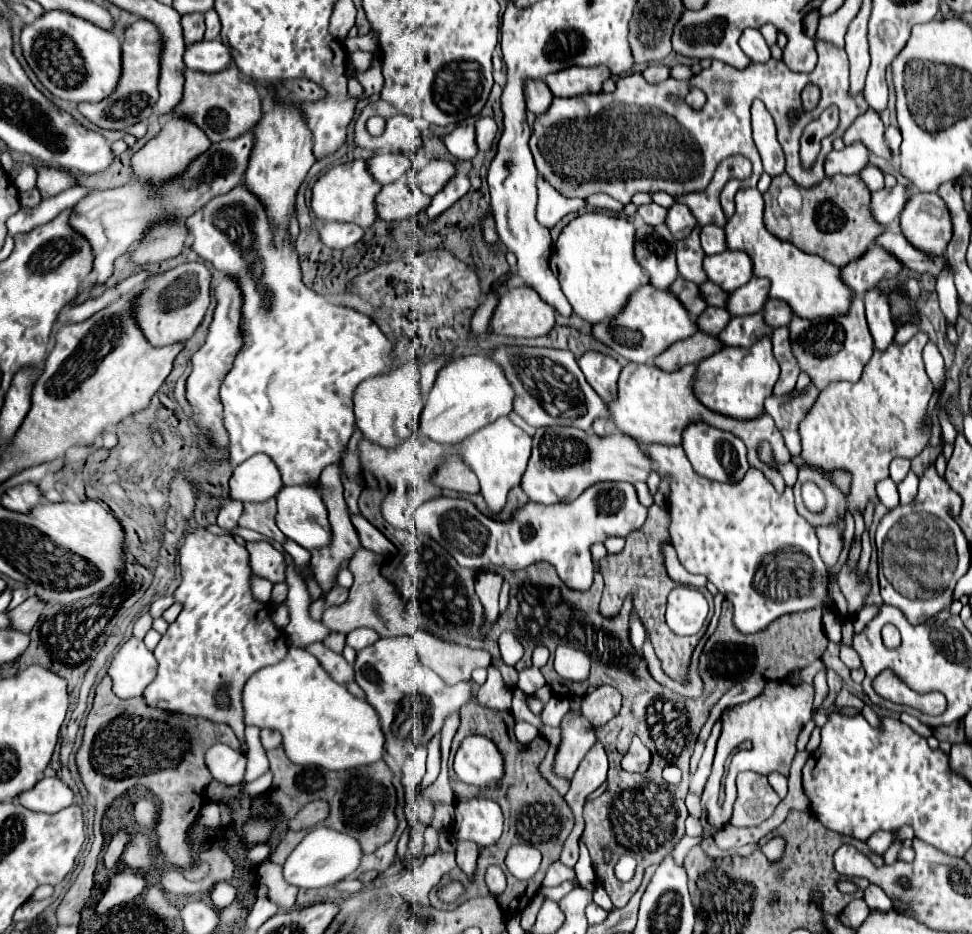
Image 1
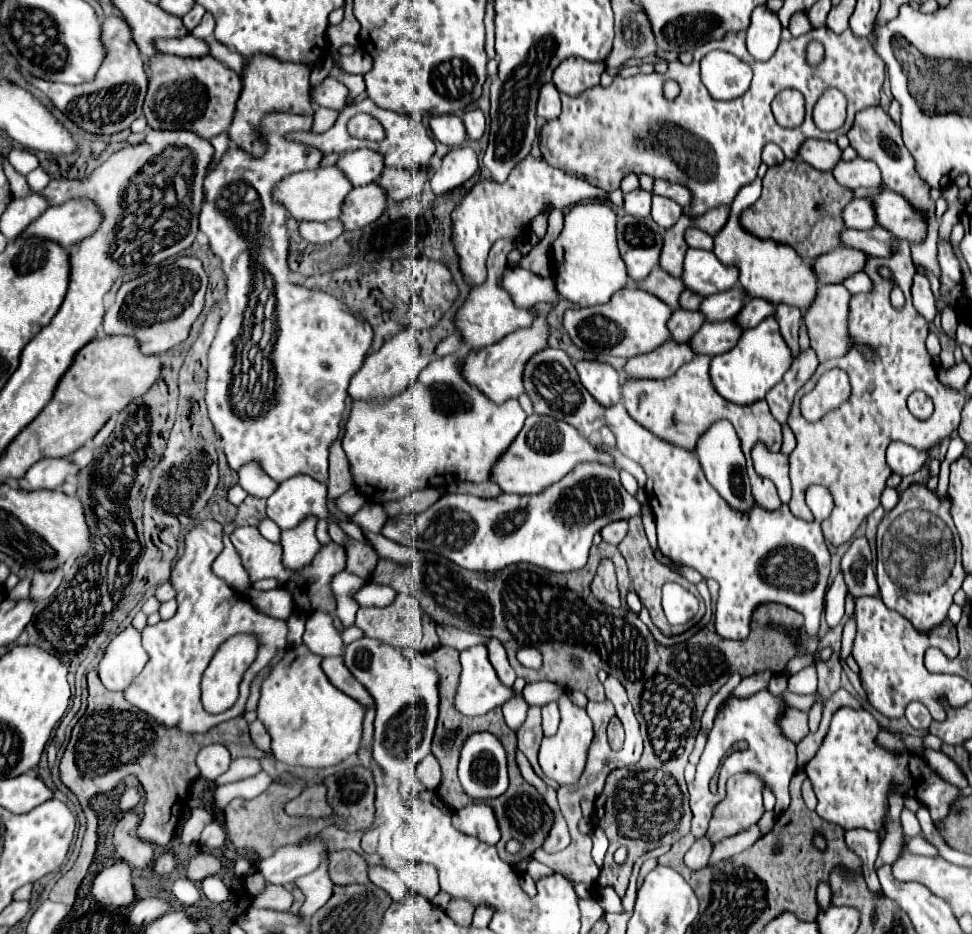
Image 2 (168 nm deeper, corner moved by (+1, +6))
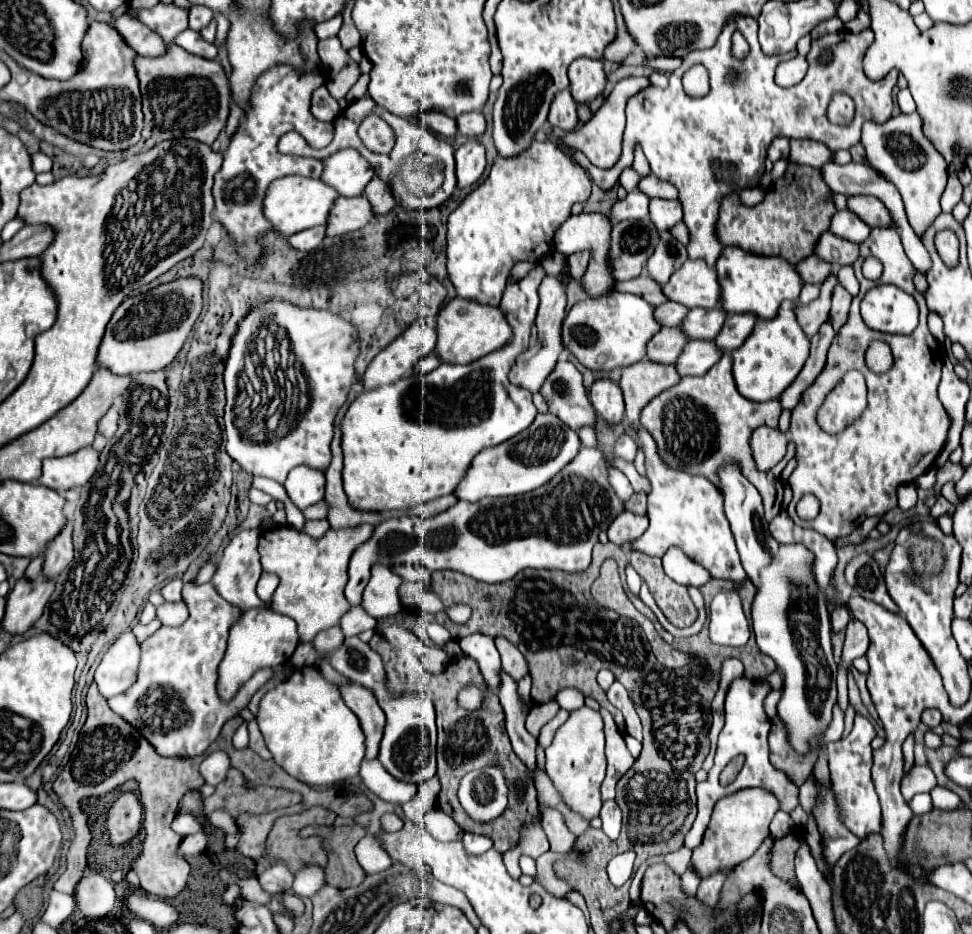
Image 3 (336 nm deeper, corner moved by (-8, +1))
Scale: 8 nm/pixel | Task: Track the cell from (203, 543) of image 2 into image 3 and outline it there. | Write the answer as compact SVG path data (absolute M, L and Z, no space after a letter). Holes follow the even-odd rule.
M192 582L184 584L182 596L190 608L188 620L178 628L162 626L148 640L144 640L140 646L142 654L140 654L136 682L120 696L114 696L108 700L110 710L114 710L116 716L122 716L122 720L126 720L128 724L134 724L134 728L138 728L142 732L142 736L146 740L150 740L150 744L154 746L154 750L160 756L172 756L172 758L190 758L190 756L202 754L218 738L224 722L238 716L238 710L246 708L250 698L254 696L254 692L272 676L270 668L258 670L246 684L242 684L242 688L234 694L232 700L222 700L216 690L218 664L224 658L230 624L234 620L238 620L242 610L234 608L230 602L226 602L222 596L218 596L218 592L214 590L212 584L202 584L202 586L194 586ZM154 684L174 684L174 692L182 700L182 710L190 716L186 720L186 724L172 728L166 734L152 732L138 718L140 696L146 694L148 686L154 686Z

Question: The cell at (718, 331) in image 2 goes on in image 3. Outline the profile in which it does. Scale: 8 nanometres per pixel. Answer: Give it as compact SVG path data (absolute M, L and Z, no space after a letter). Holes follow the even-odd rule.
M690 340L682 350L682 356L676 360L676 368L680 376L702 376L710 366L720 360L722 352L714 342L706 340Z

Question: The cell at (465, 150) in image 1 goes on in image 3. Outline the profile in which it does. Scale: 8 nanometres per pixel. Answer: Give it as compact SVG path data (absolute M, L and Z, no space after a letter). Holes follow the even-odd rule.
M420 112L420 118L436 134L450 136L450 138L456 136L456 120L450 116L446 116L442 112Z

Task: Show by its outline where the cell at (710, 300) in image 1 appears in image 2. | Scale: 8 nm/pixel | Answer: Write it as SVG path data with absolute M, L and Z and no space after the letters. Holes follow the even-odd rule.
M683 291L679 303L681 303L681 309L699 309L703 299L705 299L703 295L693 295L693 291Z

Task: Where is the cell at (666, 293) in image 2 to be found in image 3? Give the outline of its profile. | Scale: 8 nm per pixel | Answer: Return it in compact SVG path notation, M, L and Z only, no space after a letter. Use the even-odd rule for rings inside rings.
M642 274L634 280L626 280L626 282L616 282L614 284L616 292L630 292L636 296L642 296L650 306L660 306L666 302L666 296L660 290L660 284L656 284L650 276Z

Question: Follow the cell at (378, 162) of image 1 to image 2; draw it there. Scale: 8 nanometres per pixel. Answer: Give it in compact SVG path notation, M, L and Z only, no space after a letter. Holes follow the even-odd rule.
M359 149L353 153L341 155L337 161L337 167L345 171L347 179L355 187L361 187L361 185L375 183L381 177L381 171L385 169L385 161L373 149Z

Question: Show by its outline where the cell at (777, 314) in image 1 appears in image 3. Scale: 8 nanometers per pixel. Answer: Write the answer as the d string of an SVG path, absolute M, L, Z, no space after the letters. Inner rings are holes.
M752 314L728 316L720 334L714 338L714 344L724 352L732 352L734 348L740 348L744 340L750 336L754 324L756 324L756 318Z

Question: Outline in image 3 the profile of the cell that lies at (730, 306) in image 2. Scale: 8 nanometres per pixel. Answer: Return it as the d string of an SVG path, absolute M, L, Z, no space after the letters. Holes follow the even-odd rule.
M694 308L686 314L686 320L682 320L678 328L686 334L688 340L714 340L724 320L726 312L722 308L712 308L712 310Z

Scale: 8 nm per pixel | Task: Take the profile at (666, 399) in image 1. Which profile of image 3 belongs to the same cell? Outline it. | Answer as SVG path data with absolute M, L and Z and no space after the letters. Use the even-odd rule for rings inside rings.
M722 354L722 358L704 376L698 378L686 376L670 390L664 390L660 396L650 400L650 404L642 410L642 426L656 440L658 452L666 460L666 464L670 464L674 470L690 472L696 476L708 476L708 480L714 482L716 488L720 488L718 470L726 466L726 462L734 462L742 470L742 474L758 488L766 510L766 520L770 522L782 510L784 488L780 476L788 460L794 458L796 446L793 442L789 442L784 460L776 468L760 472L754 466L752 452L746 442L752 430L756 430L758 426L766 424L770 428L778 428L780 412L782 406L778 400L752 402L746 400L742 394L738 394L734 376L730 372L730 354ZM668 404L670 404L670 428L666 422Z

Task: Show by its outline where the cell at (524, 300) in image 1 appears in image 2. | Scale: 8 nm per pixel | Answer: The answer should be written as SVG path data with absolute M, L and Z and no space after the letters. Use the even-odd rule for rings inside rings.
M489 275L483 285L479 285L477 289L471 291L471 295L467 297L467 303L459 309L457 329L461 331L467 349L481 349L481 347L497 343L499 339L503 339L505 335L509 335L521 327L529 327L529 323L533 323L533 319L537 315L539 313L533 309L515 307L511 295L505 289L497 287L497 277Z

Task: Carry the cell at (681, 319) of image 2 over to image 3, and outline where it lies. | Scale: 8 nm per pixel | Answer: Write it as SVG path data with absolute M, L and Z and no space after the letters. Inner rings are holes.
M660 328L646 346L646 356L658 364L674 364L688 338L678 328Z

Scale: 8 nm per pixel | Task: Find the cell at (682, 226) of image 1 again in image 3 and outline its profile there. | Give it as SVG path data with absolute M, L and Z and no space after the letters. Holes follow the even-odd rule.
M650 200L650 220L662 232L682 220L682 204L678 200Z

